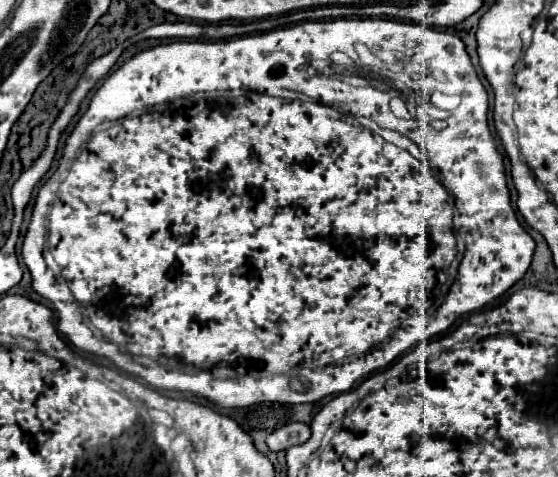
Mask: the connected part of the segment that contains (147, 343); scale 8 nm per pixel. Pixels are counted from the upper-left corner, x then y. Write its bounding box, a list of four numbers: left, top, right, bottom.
[22,19,536,407]

